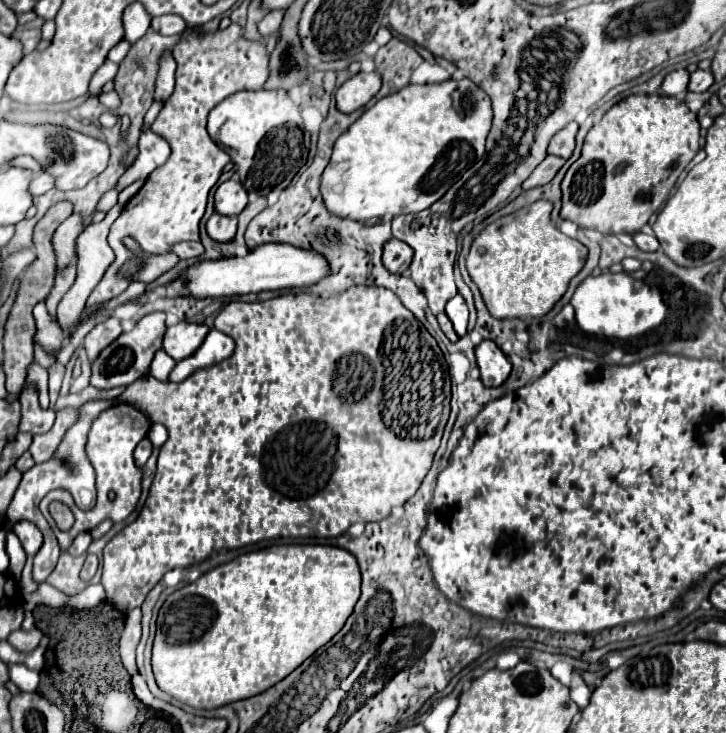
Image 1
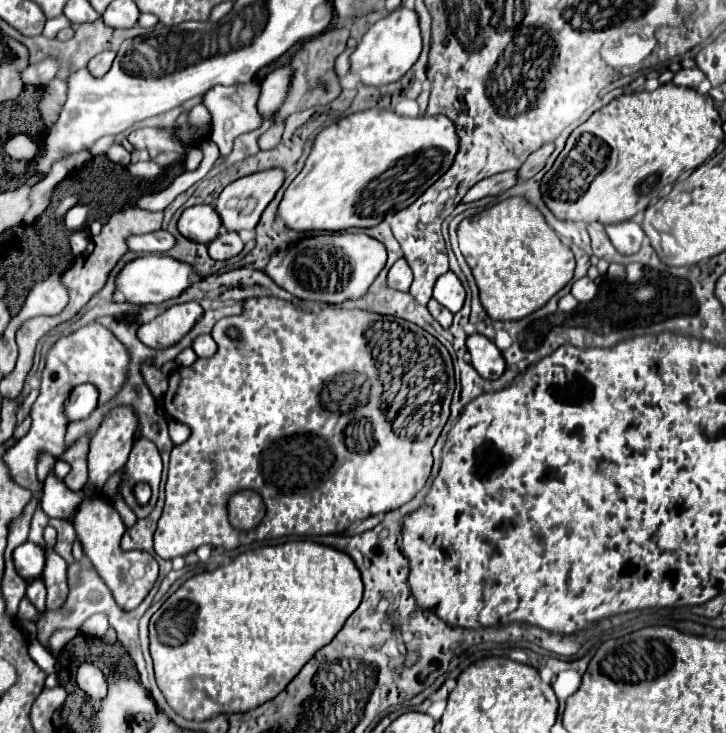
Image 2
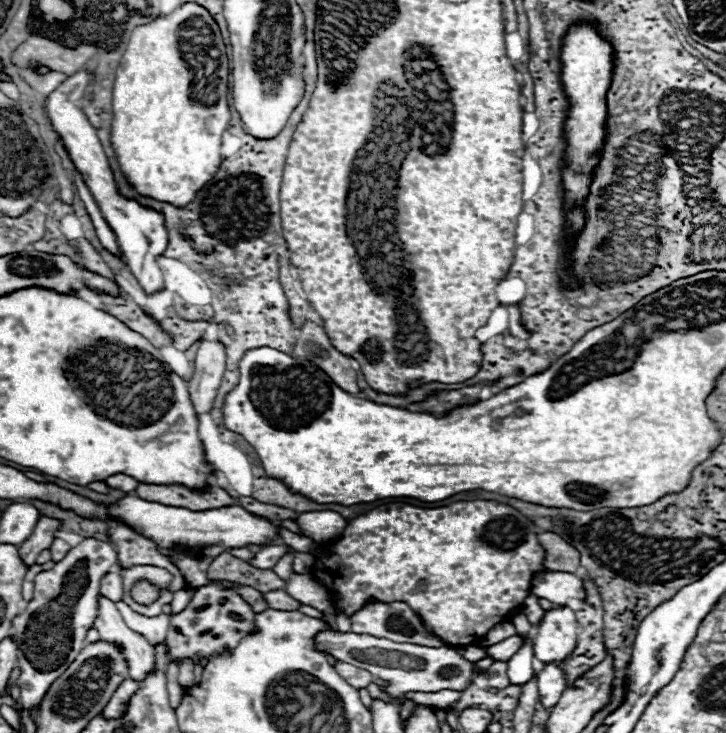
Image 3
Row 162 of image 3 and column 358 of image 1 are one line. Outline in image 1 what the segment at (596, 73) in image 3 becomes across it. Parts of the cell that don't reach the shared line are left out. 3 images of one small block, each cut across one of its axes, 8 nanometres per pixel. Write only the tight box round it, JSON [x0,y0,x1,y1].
[152,544,360,710]

